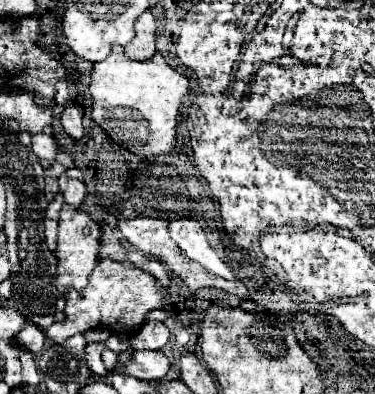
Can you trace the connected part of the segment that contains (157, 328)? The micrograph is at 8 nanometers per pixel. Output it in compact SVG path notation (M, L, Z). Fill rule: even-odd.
M147 322L139 332L135 332L129 342L133 350L161 350L171 338L169 328L163 322Z

